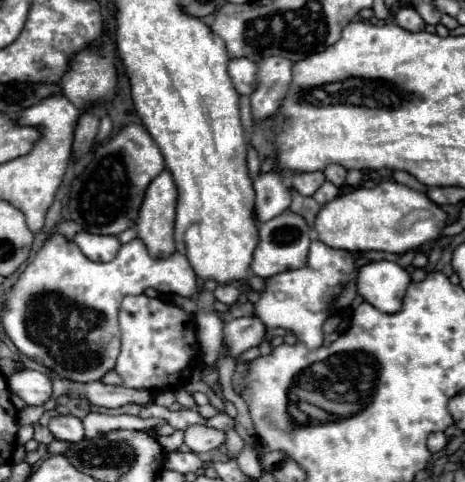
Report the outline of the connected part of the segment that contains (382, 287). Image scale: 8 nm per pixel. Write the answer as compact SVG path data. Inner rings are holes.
M376 261L360 267L356 285L358 295L366 303L382 313L392 315L402 309L402 299L410 281L408 271L394 261Z

